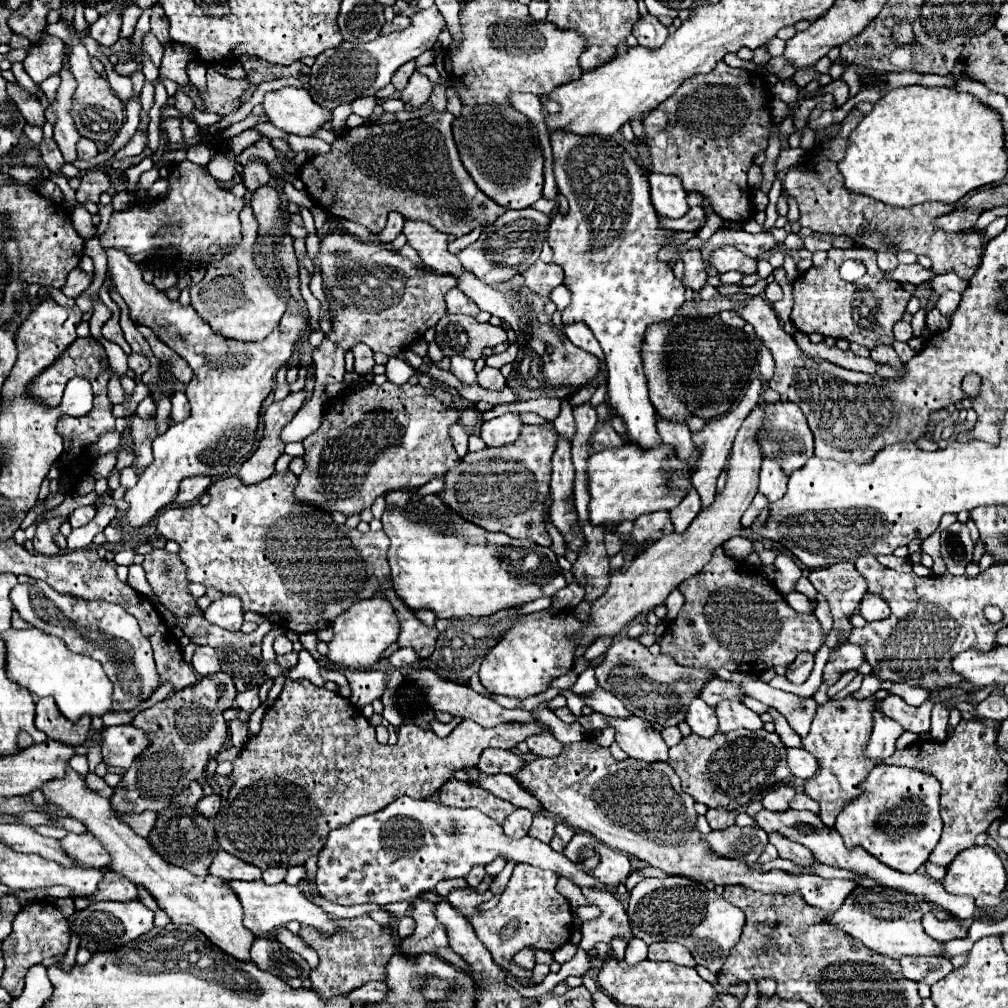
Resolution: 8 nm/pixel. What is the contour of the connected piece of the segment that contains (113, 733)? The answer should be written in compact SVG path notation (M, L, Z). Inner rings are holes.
M118 725L118 727L104 727L104 741L102 741L102 757L106 765L128 769L132 761L146 749L148 739L142 729L134 725Z

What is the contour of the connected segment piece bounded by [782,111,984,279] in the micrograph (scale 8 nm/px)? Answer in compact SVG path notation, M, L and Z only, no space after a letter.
M852 111L844 121L842 129L832 139L830 145L814 147L814 163L808 159L800 167L792 167L786 171L786 177L782 181L784 193L792 199L796 199L800 207L800 225L810 227L814 233L834 233L834 235L848 235L854 239L856 245L874 249L874 251L914 251L916 255L926 255L932 259L934 273L948 273L954 271L962 279L970 279L974 271L980 265L984 239L978 231L966 235L966 233L944 233L936 225L932 225L932 219L938 215L946 215L956 209L956 205L946 203L922 203L914 207L892 207L884 205L872 197L856 195L844 189L844 179L838 171L838 161L844 157L846 151L846 139L850 131L858 125L862 119L862 113Z

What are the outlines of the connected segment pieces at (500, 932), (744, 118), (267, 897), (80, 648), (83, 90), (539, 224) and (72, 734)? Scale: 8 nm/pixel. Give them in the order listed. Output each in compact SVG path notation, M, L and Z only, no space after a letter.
M518 863L510 877L508 887L500 895L496 907L474 915L472 925L478 939L488 947L492 959L516 978L530 978L531 970L525 970L512 963L512 957L524 949L544 949L554 951L570 941L572 935L572 907L570 903L556 891L558 875L552 871L544 871L526 863Z
M718 61L716 69L708 75L696 75L684 81L672 97L668 97L658 109L654 109L642 123L646 137L642 141L632 141L638 149L648 147L650 163L644 167L648 173L670 173L678 175L686 193L700 193L710 201L714 213L728 221L746 221L752 217L752 191L746 187L746 171L752 165L756 153L768 147L768 127L772 123L768 101L772 93L764 89L764 79L748 73L744 69L728 67L724 61Z
M232 881L230 887L234 889L234 893L238 895L242 907L244 907L244 927L248 927L254 935L262 935L264 931L278 929L290 921L310 925L328 937L332 933L340 931L340 925L336 923L336 919L332 915L328 915L326 911L322 911L320 905L310 901L296 885L292 887L292 885L284 885L284 883L266 885L264 881Z
M46 583L16 585L10 599L18 615L32 627L60 637L70 651L84 653L102 663L108 679L114 683L114 711L128 711L156 691L158 673L154 669L150 641L142 635L138 621L120 605L64 597Z
M76 45L68 53L68 69L70 69L72 77L76 79L76 93L74 93L72 109L70 109L76 131L82 137L88 137L92 141L102 141L102 143L112 141L124 123L124 101L120 101L114 95L108 79L94 71L94 67L90 63L90 55L84 45Z
M532 207L518 209L518 211L508 209L504 215L500 215L496 219L494 225L490 225L488 229L484 229L480 233L478 241L474 241L466 249L458 251L456 257L460 259L464 269L474 273L486 285L510 281L512 277L524 273L540 257L544 231L546 231L546 223L548 221L550 221L548 215L542 215Z
M42 697L36 703L36 729L44 731L48 739L62 741L64 745L80 745L86 741L90 731L90 717L82 717L78 723L70 723L56 709L52 697Z

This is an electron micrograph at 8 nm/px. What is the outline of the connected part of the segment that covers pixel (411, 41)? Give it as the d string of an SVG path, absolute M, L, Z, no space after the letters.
M436 5L430 9L418 11L412 15L412 25L404 31L394 31L390 35L380 35L378 39L366 43L366 45L352 45L348 41L342 41L336 49L328 49L322 55L316 57L316 63L312 65L312 77L310 77L310 95L312 99L324 107L334 109L342 103L352 103L358 97L376 95L380 89L384 89L392 75L402 67L406 61L416 59L420 53L434 47L438 33L446 27L440 11Z

